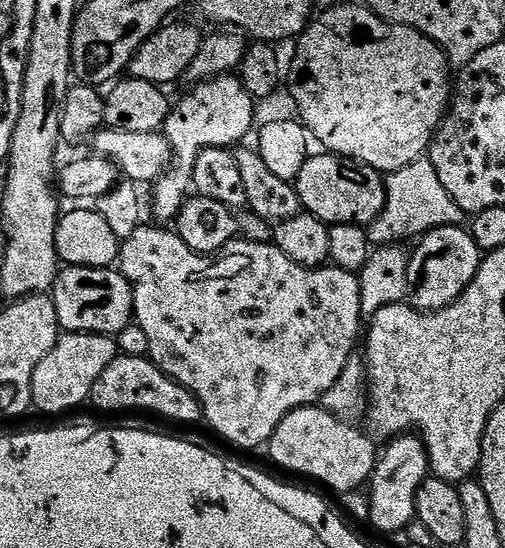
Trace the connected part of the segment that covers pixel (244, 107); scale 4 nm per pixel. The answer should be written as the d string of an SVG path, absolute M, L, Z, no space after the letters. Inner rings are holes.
M235 73L221 74L210 82L201 82L193 94L173 105L164 121L162 133L172 149L172 165L156 179L152 194L152 214L157 223L172 224L180 217L180 210L190 197L194 160L206 148L235 147L252 130L252 106L250 92L241 84Z

